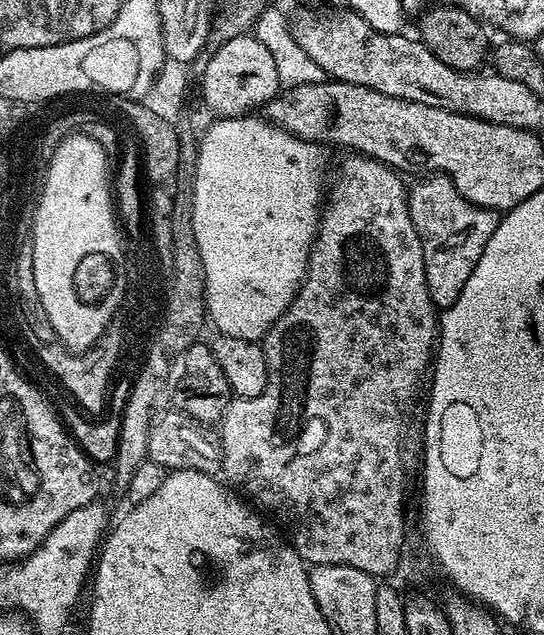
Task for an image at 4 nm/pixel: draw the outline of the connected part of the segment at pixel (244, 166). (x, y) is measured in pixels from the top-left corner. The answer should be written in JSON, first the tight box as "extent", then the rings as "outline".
{"extent":[196,116,326,342],"outline":[[[260,116],[217,117],[207,127],[203,135],[207,141],[204,142],[204,150],[200,157],[200,174],[196,194],[196,232],[197,238],[200,238],[201,250],[204,253],[205,266],[208,268],[208,292],[212,313],[215,314],[220,326],[224,327],[227,337],[260,342],[269,328],[282,316],[282,312],[286,312],[286,308],[300,290],[304,273],[308,271],[308,257],[312,251],[312,245],[316,243],[316,231],[320,229],[322,191],[326,186],[326,178],[325,182],[323,178],[324,154],[320,151],[323,149],[321,143],[302,140],[291,134],[290,131],[284,130],[281,126],[276,126]]]}

